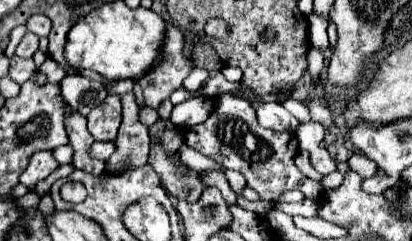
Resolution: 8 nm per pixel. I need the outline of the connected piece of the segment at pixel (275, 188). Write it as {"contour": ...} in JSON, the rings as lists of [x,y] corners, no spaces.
{"contour":[[[218,96],[212,116],[206,122],[188,128],[186,140],[188,146],[206,154],[224,168],[244,174],[248,186],[252,186],[262,200],[278,202],[278,198],[288,190],[300,190],[306,198],[318,198],[322,194],[322,184],[304,176],[294,164],[298,150],[296,136],[292,132],[274,132],[262,128],[256,120],[256,110],[240,96]]]}

